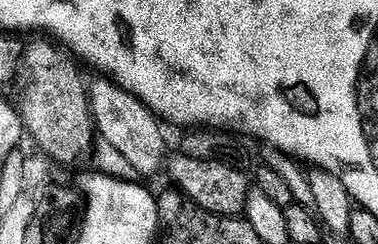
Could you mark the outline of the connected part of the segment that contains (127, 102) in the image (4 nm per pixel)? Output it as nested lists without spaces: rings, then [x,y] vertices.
[[[101,76],[98,79],[97,83],[89,86],[89,106],[93,110],[95,130],[100,141],[131,160],[140,175],[153,174],[160,166],[162,169],[167,153],[165,138],[161,135],[162,123],[157,115],[144,106],[136,95],[124,90],[108,77]]]

